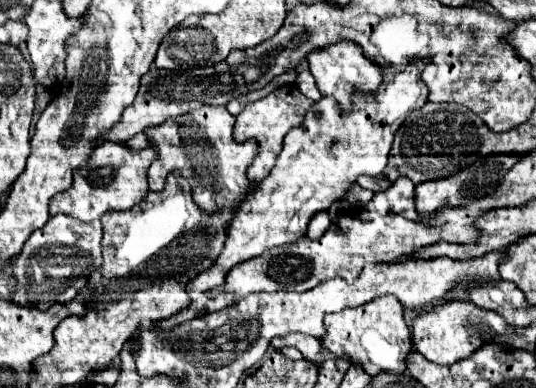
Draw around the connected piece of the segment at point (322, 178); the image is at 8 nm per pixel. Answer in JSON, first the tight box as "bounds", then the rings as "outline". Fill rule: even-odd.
{"bounds":[154,62,429,329],"outline":[[[410,62],[401,72],[384,69],[384,85],[376,95],[358,97],[358,101],[354,101],[354,113],[348,113],[344,117],[338,113],[336,101],[332,97],[322,97],[310,107],[304,123],[286,135],[284,149],[278,155],[278,161],[272,167],[270,175],[256,185],[254,193],[244,197],[240,209],[232,215],[222,253],[208,269],[198,273],[186,285],[190,305],[168,319],[156,321],[154,329],[172,329],[204,313],[214,313],[228,307],[228,297],[224,293],[212,297],[212,289],[224,285],[226,275],[234,265],[252,259],[274,245],[294,243],[302,239],[306,235],[310,219],[316,213],[326,211],[332,203],[340,201],[354,185],[356,177],[376,177],[386,169],[394,133],[408,113],[422,107],[420,105],[424,106],[428,101],[429,90],[421,80],[420,71],[414,62]],[[380,93],[386,93],[386,97],[382,97],[382,105],[386,105],[386,109],[382,107],[382,113],[378,105]],[[420,94],[424,94],[424,99],[418,99]]]}

